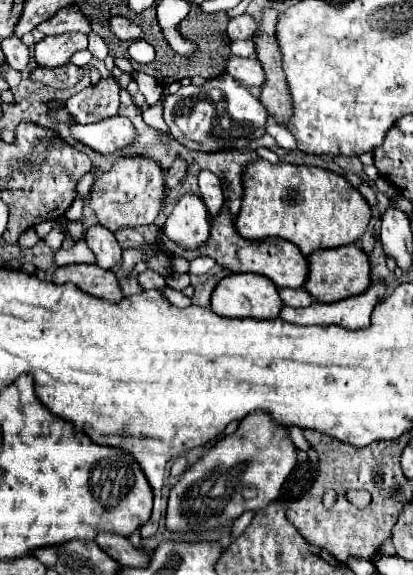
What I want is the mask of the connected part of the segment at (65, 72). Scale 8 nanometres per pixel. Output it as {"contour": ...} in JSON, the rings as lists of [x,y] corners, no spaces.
{"contour":[[[65,64],[65,66],[57,66],[57,68],[37,66],[31,72],[33,82],[39,82],[39,84],[51,86],[51,88],[71,88],[81,78],[83,78],[83,68],[73,66],[73,64]]]}

